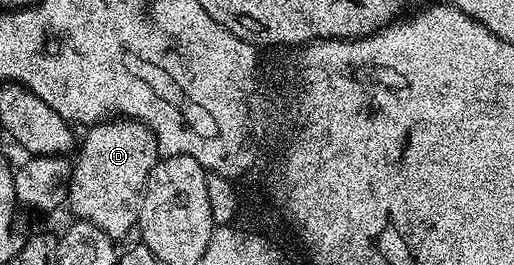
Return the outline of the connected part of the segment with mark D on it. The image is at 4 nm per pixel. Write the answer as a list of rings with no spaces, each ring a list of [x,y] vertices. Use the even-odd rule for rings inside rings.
[[[105,118],[85,132],[74,156],[67,207],[72,207],[73,217],[88,220],[108,236],[121,238],[140,223],[144,187],[158,159],[156,136],[141,120],[127,118]]]

